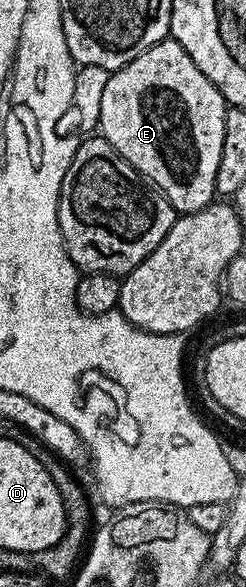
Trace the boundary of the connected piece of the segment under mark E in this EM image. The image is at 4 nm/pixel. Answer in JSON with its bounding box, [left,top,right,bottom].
[98,38,229,213]

